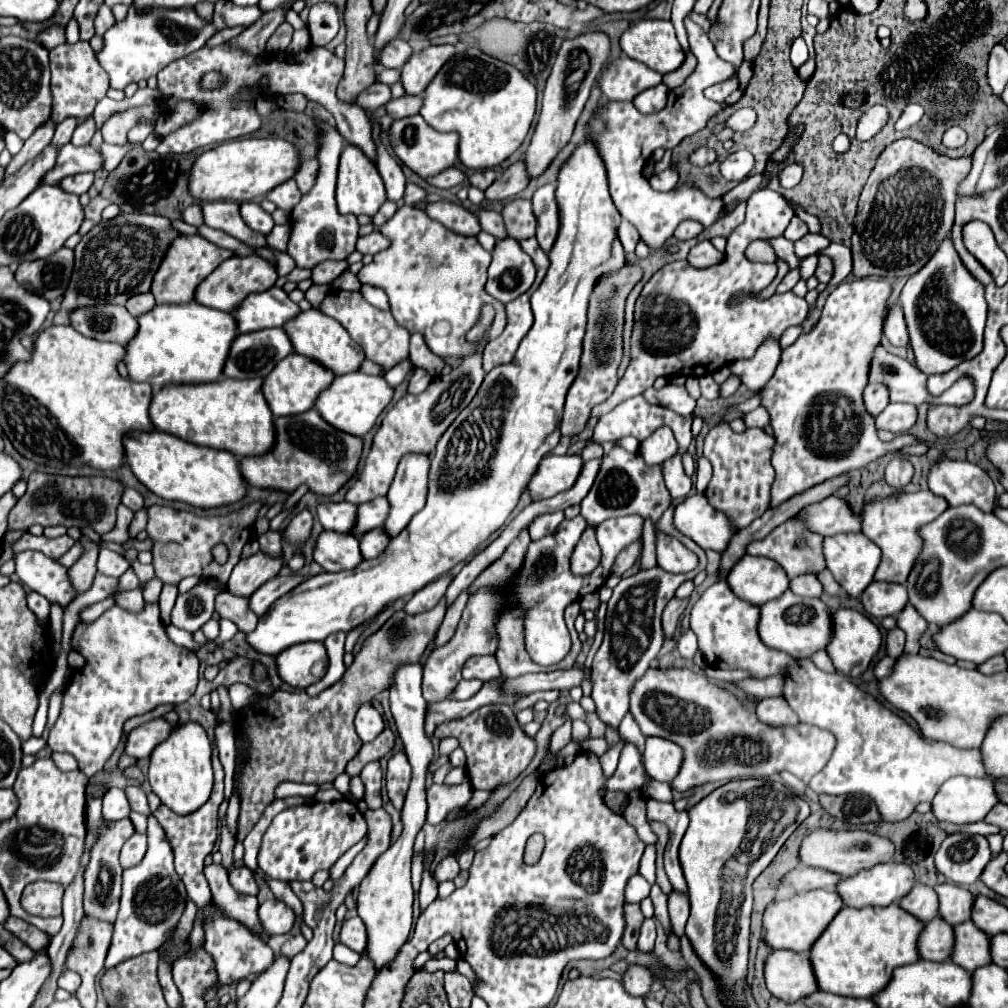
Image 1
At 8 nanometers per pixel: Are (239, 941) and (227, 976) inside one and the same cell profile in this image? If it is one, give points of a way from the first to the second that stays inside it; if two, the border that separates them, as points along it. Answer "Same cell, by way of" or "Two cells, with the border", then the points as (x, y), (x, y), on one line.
Same cell, by way of (230, 951)

